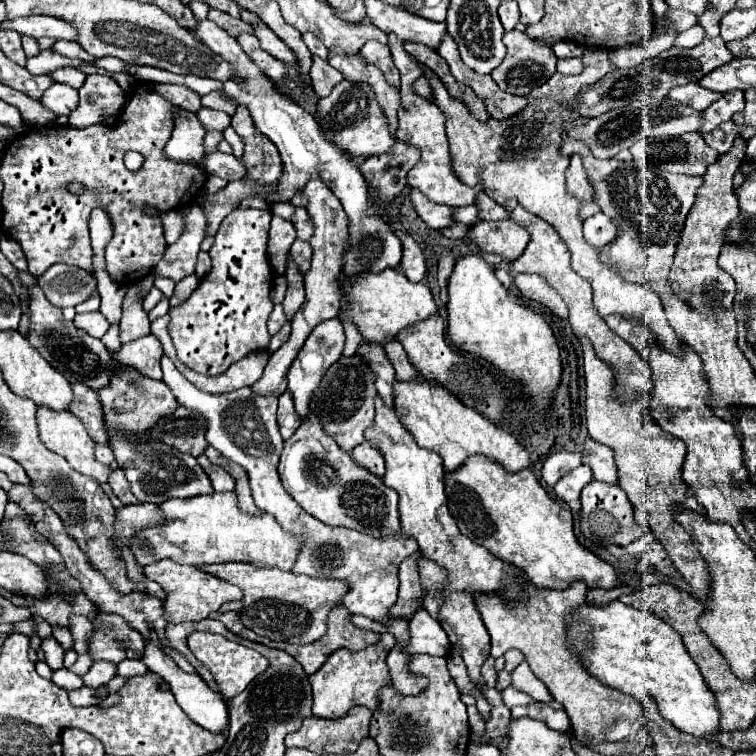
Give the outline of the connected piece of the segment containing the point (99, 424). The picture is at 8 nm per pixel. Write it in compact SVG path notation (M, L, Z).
M74 383L72 387L74 387L74 403L70 405L70 411L82 419L86 431L96 443L110 445L110 433L102 415L102 403L98 393L90 391L90 387L82 387L82 383Z

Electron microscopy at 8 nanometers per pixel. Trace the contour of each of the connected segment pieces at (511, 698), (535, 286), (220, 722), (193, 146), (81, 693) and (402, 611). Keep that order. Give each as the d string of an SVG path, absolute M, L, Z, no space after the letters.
M508 687L508 689L502 691L502 701L504 701L504 705L506 705L508 709L518 707L518 705L532 705L532 703L536 703L530 695L520 693L520 691L514 691L512 687Z
M516 275L516 285L528 299L534 299L542 305L546 305L554 315L560 319L568 319L568 307L562 301L560 293L546 283L540 275Z
M146 645L146 651L144 651L144 657L142 657L144 665L160 675L164 681L170 683L172 687L172 693L178 701L178 705L182 707L182 711L194 721L198 723L200 727L212 731L212 733L224 733L228 729L228 711L226 711L226 703L222 701L222 697L218 697L218 693L214 693L204 681L200 675L190 675L190 673L184 673L172 659L166 659L166 655L162 655L162 651L158 651L158 647L150 647Z
M176 107L174 111L174 131L164 147L164 155L176 163L200 163L202 161L202 139L206 131L198 117L190 111Z
M82 687L82 689L76 689L70 695L70 703L72 705L92 705L92 691L88 691L88 687Z
M412 555L400 563L398 579L400 579L400 591L398 591L398 601L396 605L390 607L390 615L398 619L412 619L416 611L423 608L423 600L427 592L422 588L418 565L416 565L418 555Z

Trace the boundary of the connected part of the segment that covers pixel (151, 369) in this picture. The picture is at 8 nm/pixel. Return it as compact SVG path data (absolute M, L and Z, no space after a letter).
M154 335L140 337L132 343L122 343L122 347L114 353L114 359L122 367L130 367L140 375L158 381L162 379L160 357L162 357L162 345L158 343L158 339L154 339Z

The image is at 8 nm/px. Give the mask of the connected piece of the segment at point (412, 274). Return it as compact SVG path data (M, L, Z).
M396 231L396 235L402 241L402 249L404 249L404 255L400 261L404 275L414 283L422 281L426 277L426 261L420 245L406 231Z

